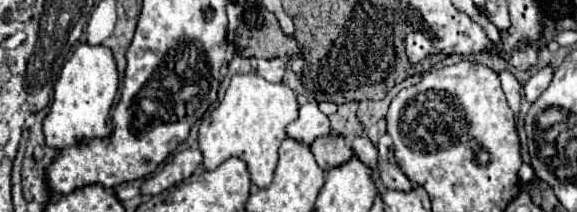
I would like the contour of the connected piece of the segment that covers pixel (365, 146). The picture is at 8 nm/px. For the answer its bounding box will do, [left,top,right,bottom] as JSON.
[353,135,377,171]

